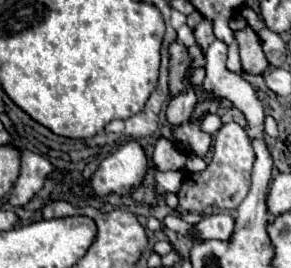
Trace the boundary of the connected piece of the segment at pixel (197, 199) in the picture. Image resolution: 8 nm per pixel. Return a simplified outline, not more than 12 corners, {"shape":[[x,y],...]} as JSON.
{"shape":[[236,122],[212,142],[212,160],[184,176],[178,206],[234,210],[256,156]]}

